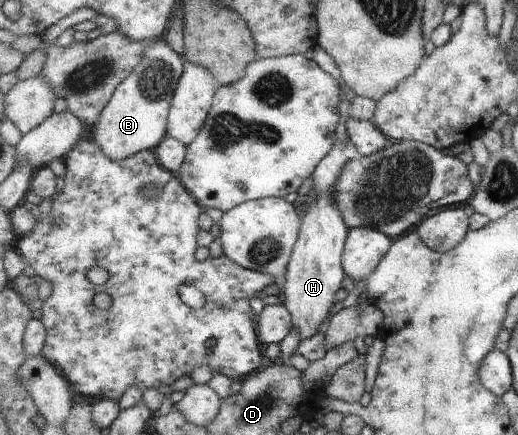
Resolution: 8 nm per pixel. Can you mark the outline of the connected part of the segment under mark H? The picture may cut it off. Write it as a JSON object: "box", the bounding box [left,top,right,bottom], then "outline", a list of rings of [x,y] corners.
{"box":[284,142,351,339],"outline":[[[335,142],[329,155],[323,159],[313,178],[313,189],[309,195],[299,199],[303,204],[308,205],[306,214],[301,218],[300,234],[294,247],[292,258],[288,265],[288,278],[284,287],[284,305],[292,312],[294,327],[298,328],[302,339],[311,339],[313,335],[322,332],[331,317],[331,309],[337,299],[337,291],[344,285],[346,273],[342,263],[344,249],[348,241],[348,225],[345,223],[343,212],[340,211],[340,204],[336,203],[336,187],[339,185],[341,170],[351,162],[347,157],[347,145]]]}

